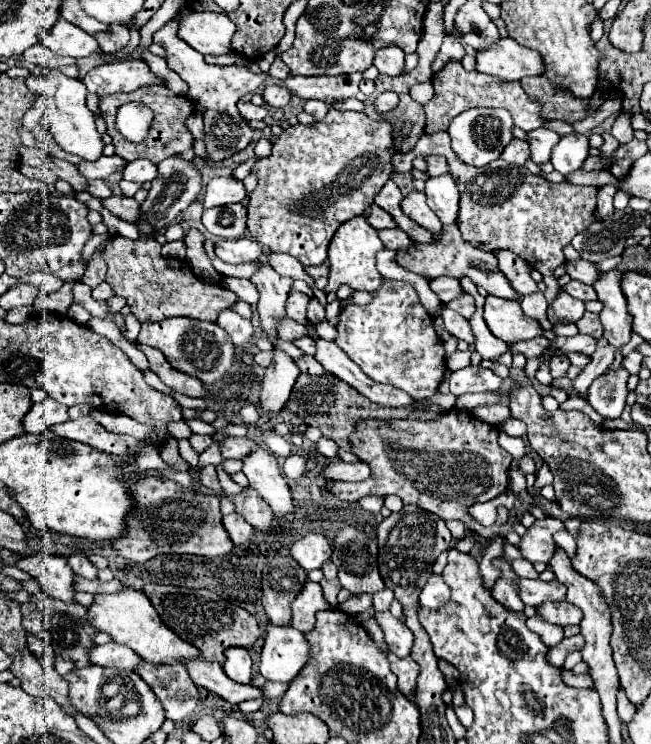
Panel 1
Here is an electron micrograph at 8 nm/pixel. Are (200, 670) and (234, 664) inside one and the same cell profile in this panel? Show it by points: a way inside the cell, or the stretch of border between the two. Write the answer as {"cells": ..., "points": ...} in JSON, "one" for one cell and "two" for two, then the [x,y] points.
{"cells":"two","points":[[222,664],[222,669],[225,671],[225,674],[227,674],[227,676],[231,678],[231,680],[234,680],[239,684],[250,684]]}

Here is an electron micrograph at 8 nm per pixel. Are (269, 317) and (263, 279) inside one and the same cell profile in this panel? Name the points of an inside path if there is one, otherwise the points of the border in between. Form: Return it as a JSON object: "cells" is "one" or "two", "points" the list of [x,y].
{"cells":"one","points":[[270,294]]}

